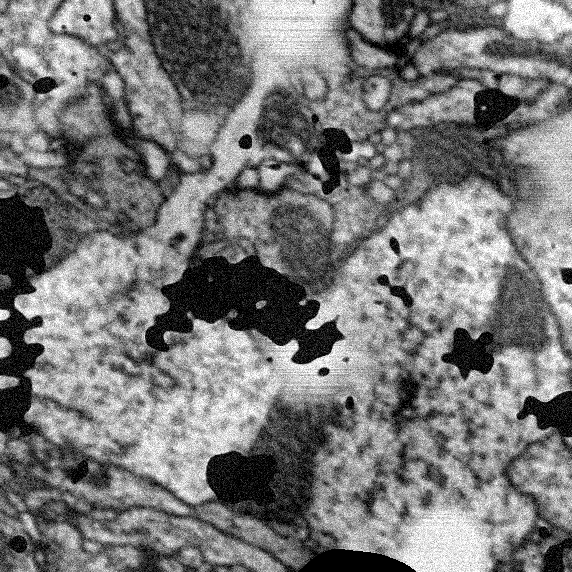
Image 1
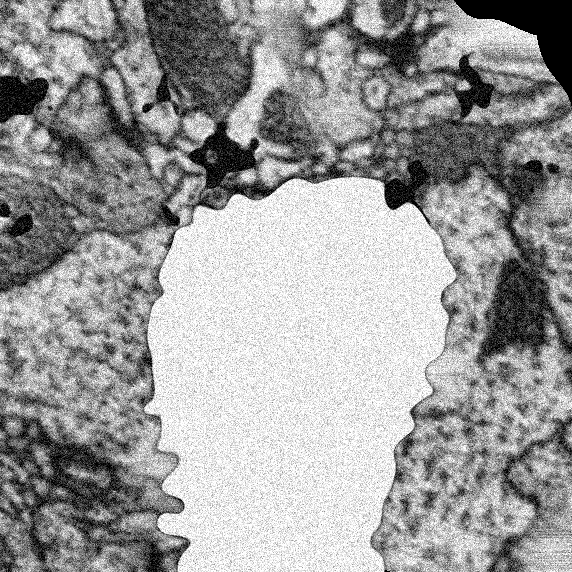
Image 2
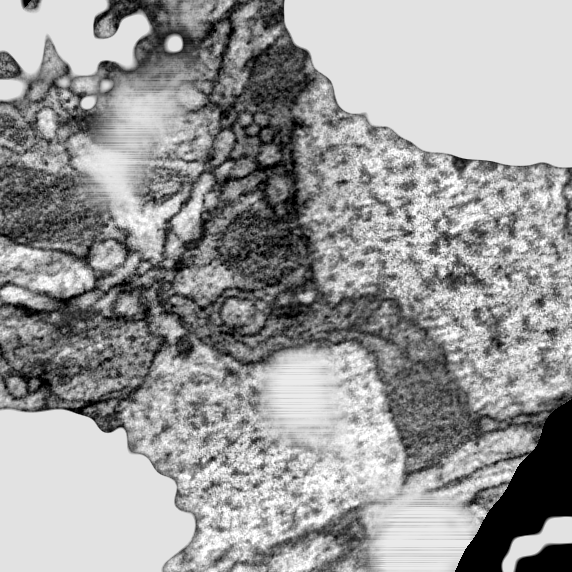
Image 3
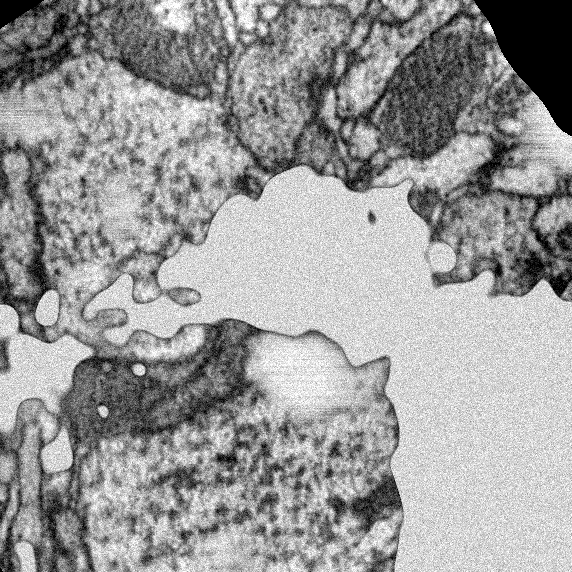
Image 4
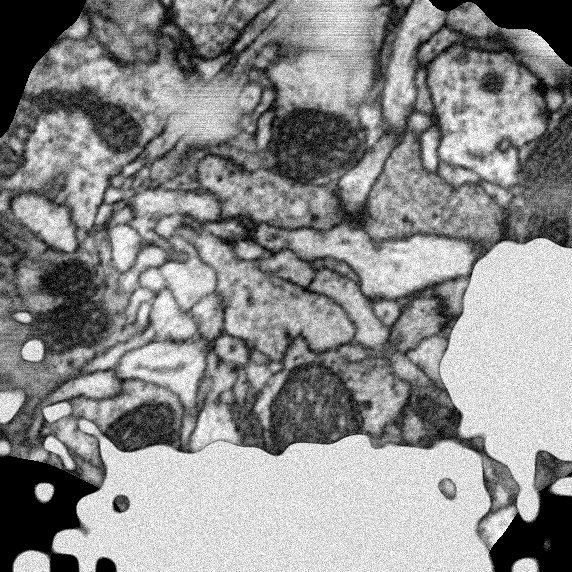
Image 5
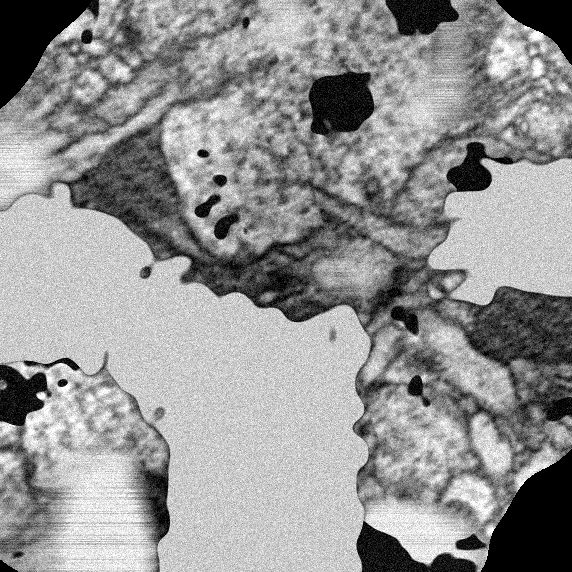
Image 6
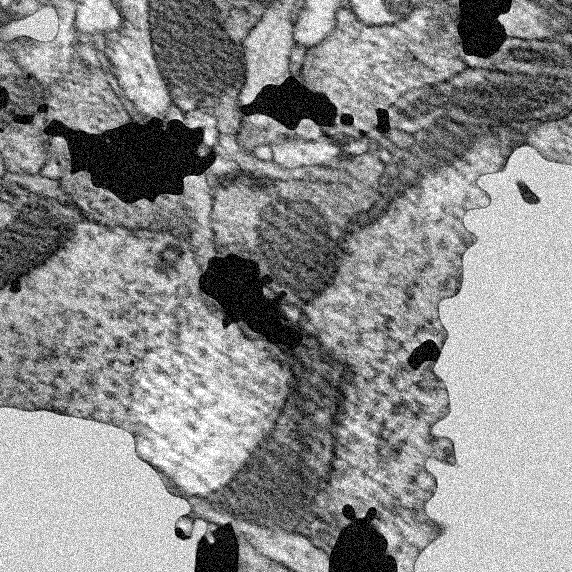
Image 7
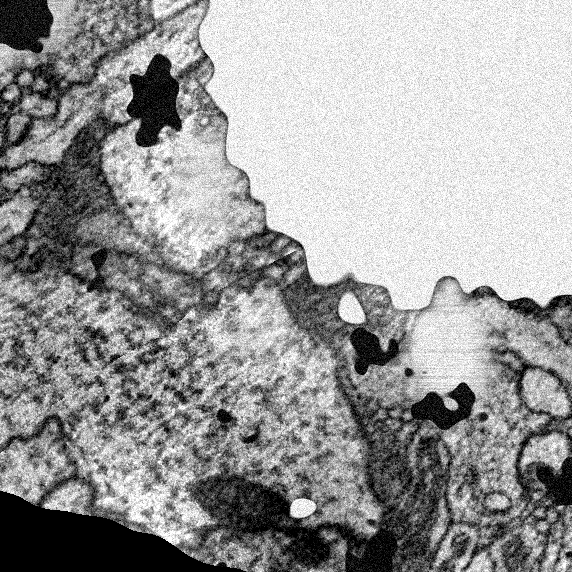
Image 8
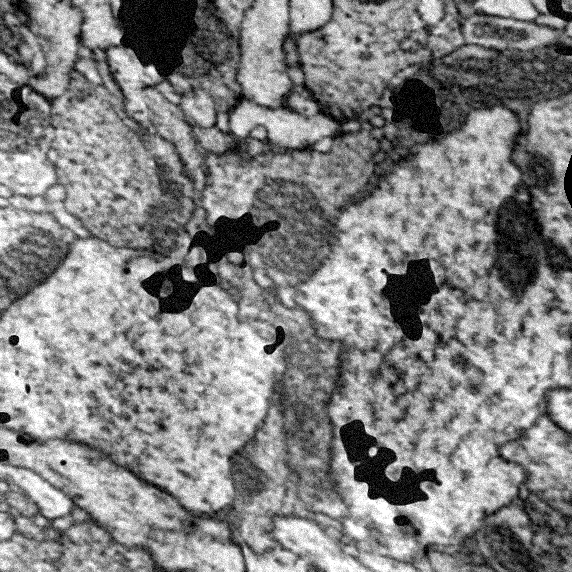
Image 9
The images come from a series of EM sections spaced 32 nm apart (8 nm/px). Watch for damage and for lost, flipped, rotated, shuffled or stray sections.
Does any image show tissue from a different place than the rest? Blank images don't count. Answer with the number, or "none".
5

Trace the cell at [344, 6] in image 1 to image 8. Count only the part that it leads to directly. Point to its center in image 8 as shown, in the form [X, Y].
[540, 391]

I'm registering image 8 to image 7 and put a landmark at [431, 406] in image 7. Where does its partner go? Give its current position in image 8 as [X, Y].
[142, 372]

